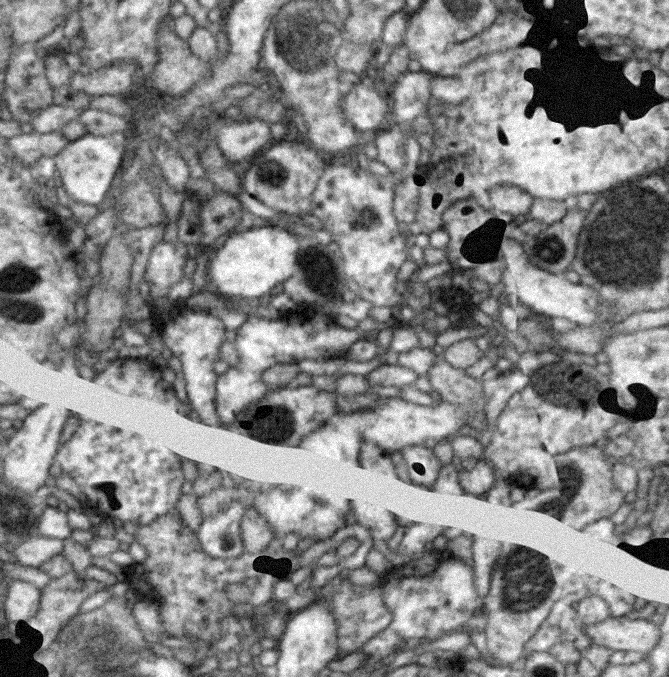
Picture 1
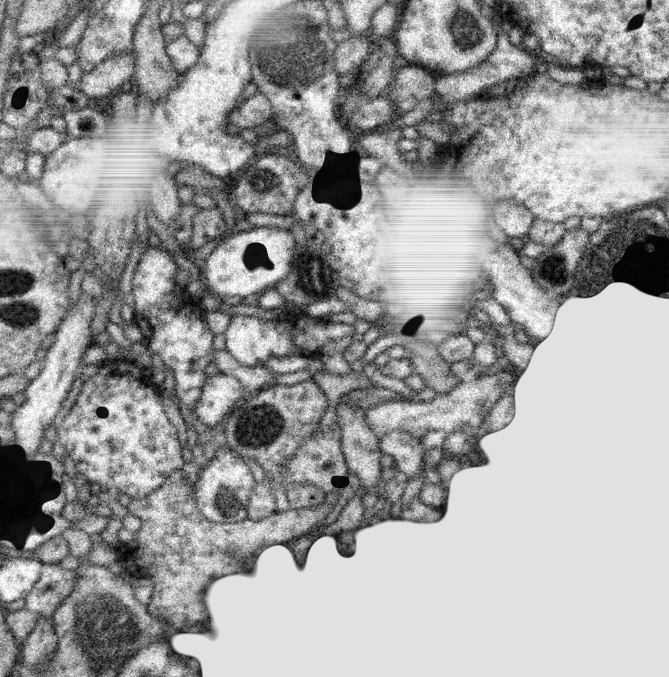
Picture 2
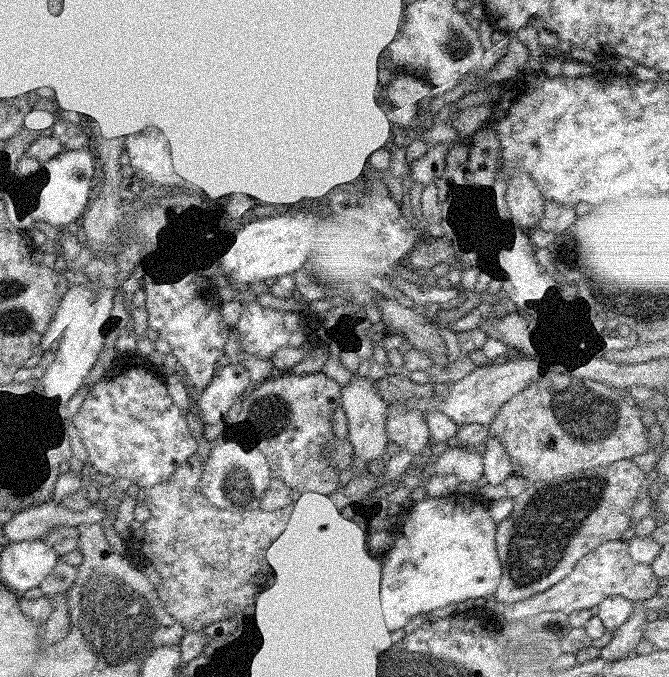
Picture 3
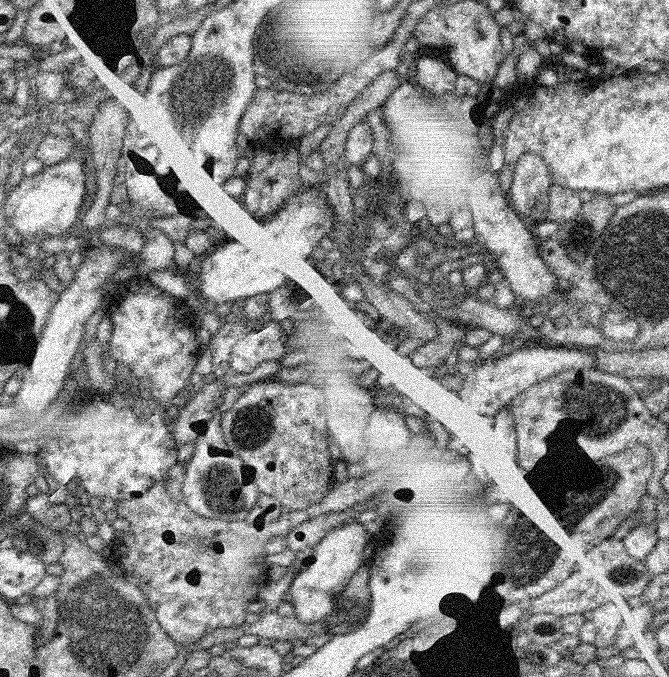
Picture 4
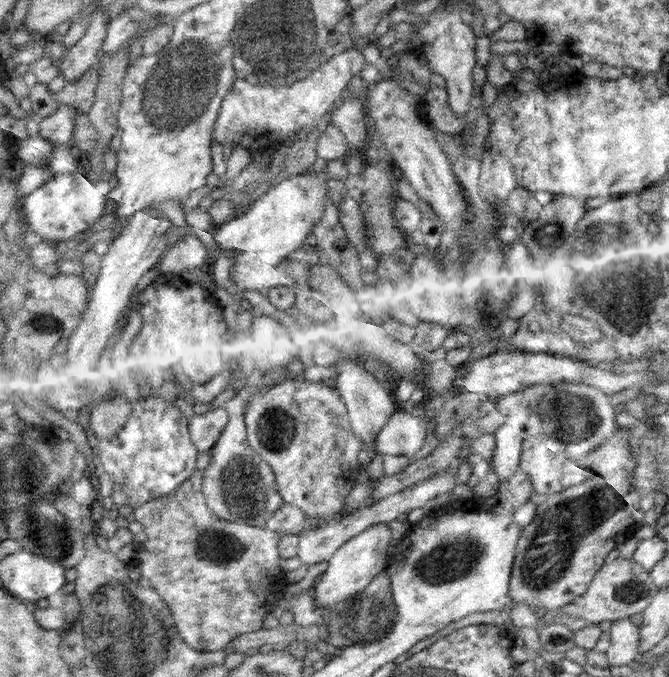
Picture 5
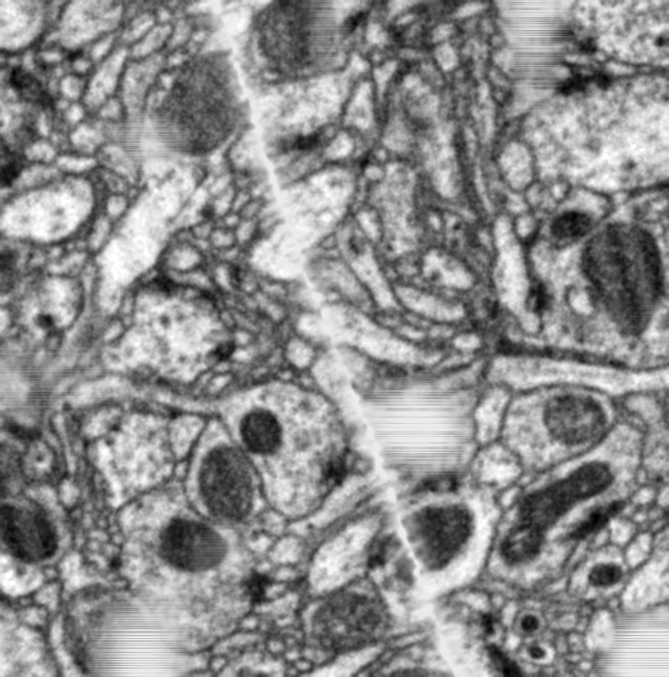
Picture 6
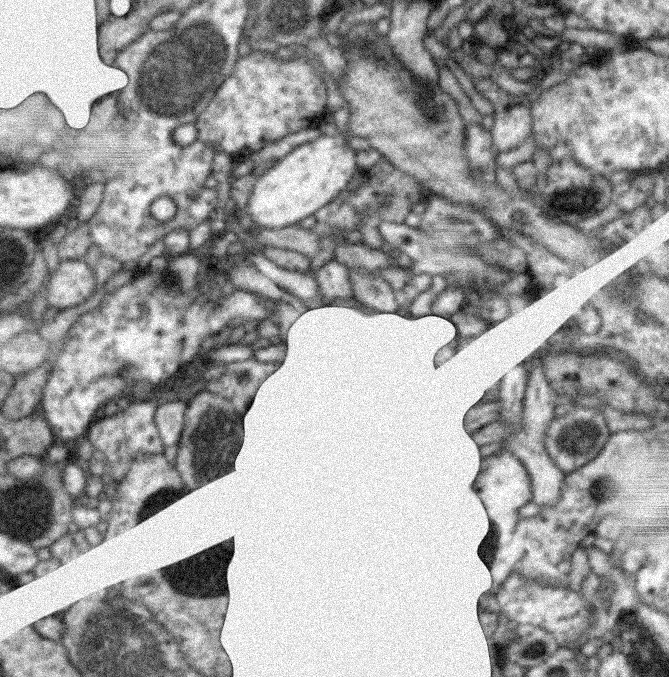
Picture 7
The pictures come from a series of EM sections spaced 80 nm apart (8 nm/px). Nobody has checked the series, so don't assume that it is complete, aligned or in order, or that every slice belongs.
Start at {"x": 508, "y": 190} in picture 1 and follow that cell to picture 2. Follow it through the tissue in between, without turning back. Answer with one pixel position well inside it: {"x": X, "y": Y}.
{"x": 514, "y": 221}

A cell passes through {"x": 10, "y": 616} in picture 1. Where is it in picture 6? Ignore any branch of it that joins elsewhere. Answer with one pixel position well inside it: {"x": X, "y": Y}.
{"x": 3, "y": 574}

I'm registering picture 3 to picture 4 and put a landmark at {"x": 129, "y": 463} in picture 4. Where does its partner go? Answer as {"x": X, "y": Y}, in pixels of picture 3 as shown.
{"x": 146, "y": 448}

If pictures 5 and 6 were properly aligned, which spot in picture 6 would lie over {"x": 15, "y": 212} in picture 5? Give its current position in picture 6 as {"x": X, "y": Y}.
{"x": 10, "y": 211}

